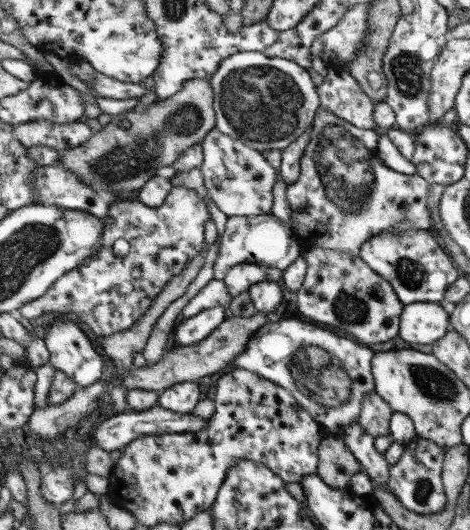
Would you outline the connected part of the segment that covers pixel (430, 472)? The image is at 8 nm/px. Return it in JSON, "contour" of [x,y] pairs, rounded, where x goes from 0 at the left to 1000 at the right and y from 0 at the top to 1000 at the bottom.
{"contour":[[[883,825],[860,840],[857,857],[826,887],[821,921],[845,947],[883,970],[917,970],[947,958],[951,938],[936,908],[945,851],[911,826]]]}

